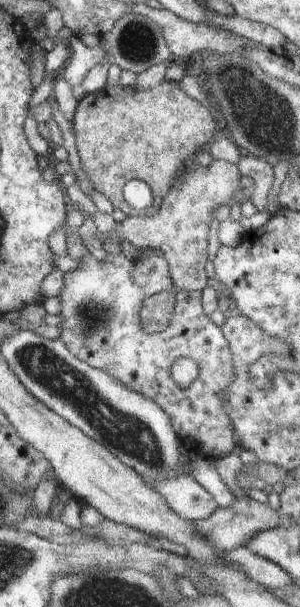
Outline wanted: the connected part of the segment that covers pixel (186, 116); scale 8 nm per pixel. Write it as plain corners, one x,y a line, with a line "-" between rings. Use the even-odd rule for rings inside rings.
165,80
160,84
157,84
154,88
151,88
151,90
124,87
121,84
117,86
106,84
101,90
98,90
93,94
87,93
78,102
72,122
73,130
75,131
74,139
79,155
80,166
85,171
85,174
89,176
89,180
92,184
91,188
97,190
97,192
101,192
101,194
103,194
103,196
111,202
115,209
122,210
128,217
150,217
157,214
165,193
172,187
173,184
175,184
175,180
178,178
179,173
182,171
186,163
193,160
196,151
199,151
203,147
208,147
209,143
215,138
214,135
218,128
218,125
214,122
213,117
211,117
210,110
207,107
197,101
197,99
193,99
184,93
177,83
-
135,179
142,180
145,184
148,184
151,187
154,196
153,202
149,205
149,208
146,208
145,210
134,209
132,206
129,206
127,201
123,198
123,187
130,180

